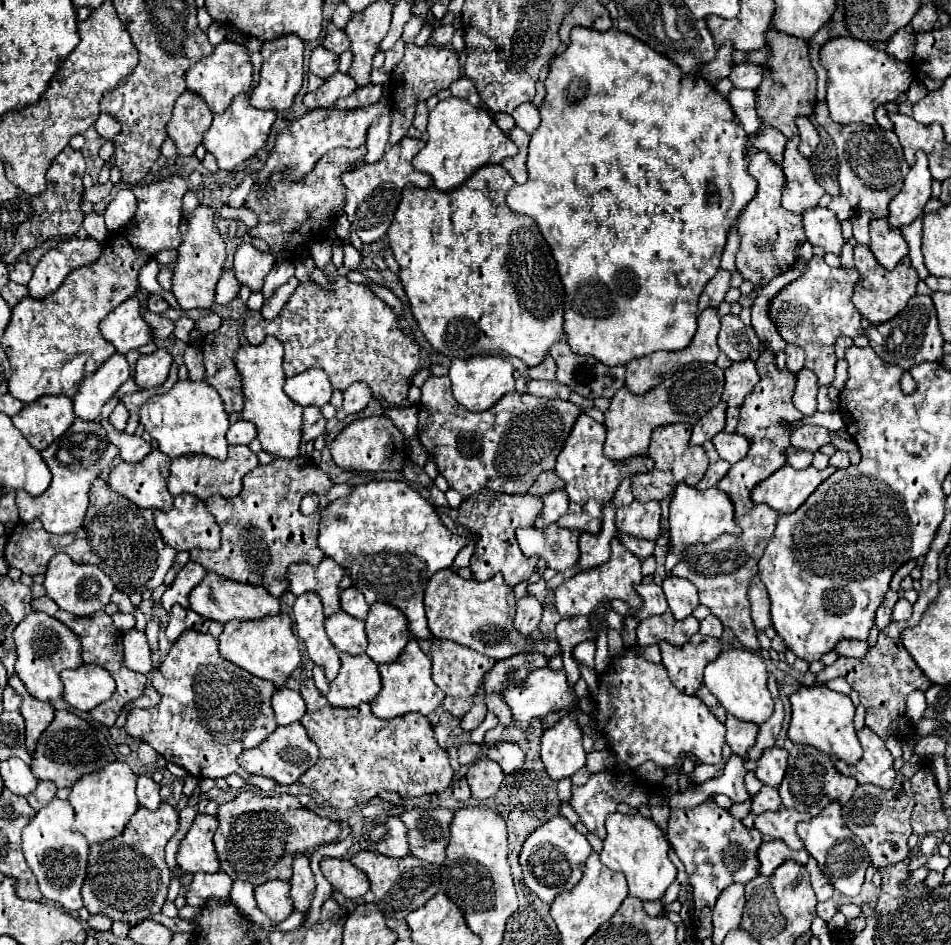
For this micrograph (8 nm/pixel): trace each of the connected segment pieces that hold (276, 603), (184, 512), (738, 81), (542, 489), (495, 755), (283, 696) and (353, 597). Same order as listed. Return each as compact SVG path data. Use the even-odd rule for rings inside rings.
M208 572L192 592L190 592L190 608L198 612L200 616L208 620L216 620L226 624L228 620L256 620L264 618L268 614L278 614L280 612L280 600L270 596L266 588L262 586L252 586L252 584L240 584L234 580L228 580L224 576L218 576L216 572Z
M180 494L174 498L174 506L168 512L154 510L154 522L162 536L162 540L172 546L174 550L192 550L192 548L206 548L218 550L220 548L220 528L212 520L212 514L206 510L204 502L192 494Z
M736 64L728 76L732 80L734 86L742 86L742 88L758 88L760 80L762 80L762 68L758 68L756 64Z
M550 470L550 472L542 472L528 492L534 496L544 496L544 494L554 492L554 490L564 490L564 482L556 476L554 470Z
M510 742L494 744L486 750L486 754L488 754L488 758L496 760L506 774L512 774L514 770L518 770L524 762L524 752L516 744L510 744Z
M282 686L272 696L272 710L274 710L276 724L282 726L282 724L298 722L304 716L306 706L304 706L304 700L302 700L298 690Z
M356 588L342 590L340 592L340 604L342 604L342 610L344 612L348 612L350 616L354 616L358 620L364 620L366 614L368 614L368 610L370 610L370 606L366 604L362 592L356 590Z

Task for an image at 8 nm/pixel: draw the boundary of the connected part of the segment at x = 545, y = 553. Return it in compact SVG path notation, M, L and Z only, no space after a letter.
M550 524L544 530L528 526L516 532L524 556L544 558L552 570L566 570L578 562L578 536L578 530L560 528L558 524Z

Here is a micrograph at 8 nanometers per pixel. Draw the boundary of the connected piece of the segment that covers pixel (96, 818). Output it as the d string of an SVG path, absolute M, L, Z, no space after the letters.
M120 760L110 762L108 766L94 770L92 774L86 774L80 780L76 780L68 796L68 802L72 804L76 814L72 830L84 834L88 844L104 842L108 838L118 836L124 830L126 822L132 818L132 814L138 810L134 788L136 788L136 774L126 762Z

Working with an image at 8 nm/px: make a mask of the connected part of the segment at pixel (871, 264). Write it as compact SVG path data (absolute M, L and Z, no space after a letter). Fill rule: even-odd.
M858 244L854 248L854 262L856 262L856 268L860 272L860 284L856 286L856 292L852 296L852 302L860 310L860 314L864 318L868 318L872 324L882 324L882 322L888 322L890 318L894 318L898 312L902 312L906 308L908 300L916 294L918 274L912 268L908 256L904 256L894 270L886 270L886 268L882 268L876 262L876 258L870 252L868 246Z

